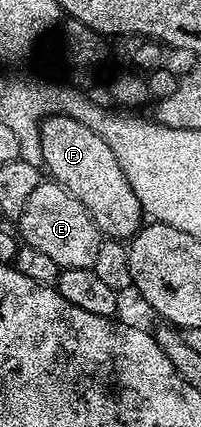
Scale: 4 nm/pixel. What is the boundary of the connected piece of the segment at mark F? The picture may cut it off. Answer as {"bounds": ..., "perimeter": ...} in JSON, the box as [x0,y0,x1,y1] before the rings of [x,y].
{"bounds":[39,117,145,239],"perimeter":[[[49,117],[39,127],[39,151],[46,172],[81,199],[100,234],[111,239],[130,239],[139,232],[145,221],[139,195],[133,191],[121,163],[117,163],[113,147],[97,131],[72,117]]]}

